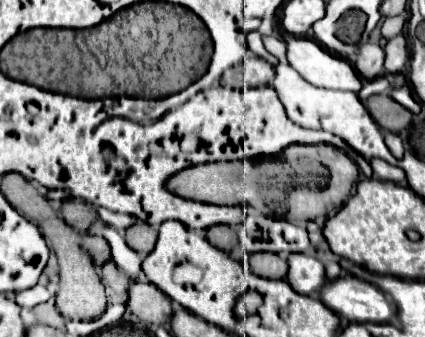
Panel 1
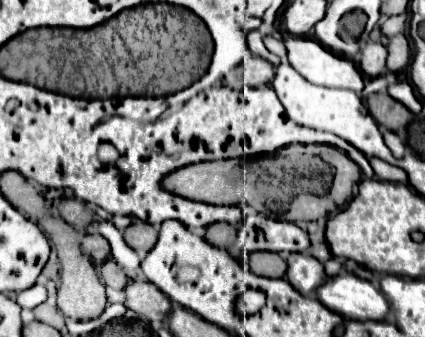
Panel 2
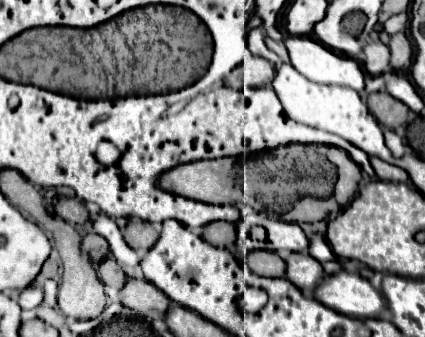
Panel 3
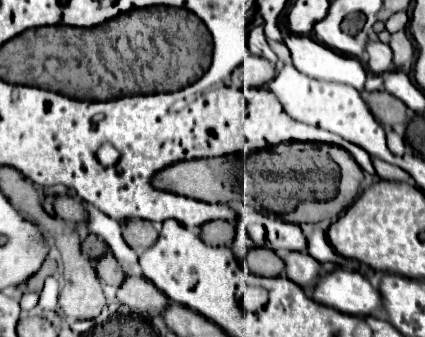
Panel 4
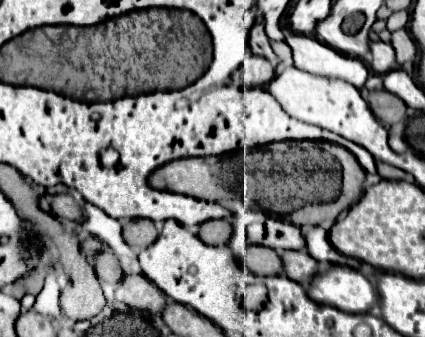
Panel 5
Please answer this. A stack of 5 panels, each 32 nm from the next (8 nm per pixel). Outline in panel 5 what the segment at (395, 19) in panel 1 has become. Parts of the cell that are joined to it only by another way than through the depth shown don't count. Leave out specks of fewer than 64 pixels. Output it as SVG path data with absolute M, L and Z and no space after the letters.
M400 10L400 12L394 12L390 18L388 18L388 30L394 32L398 28L404 28L408 24L408 10Z

